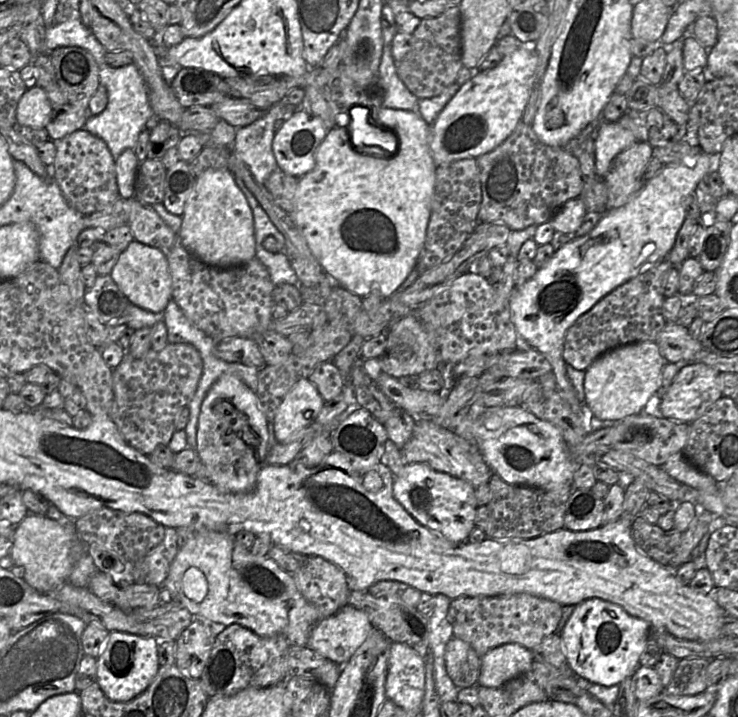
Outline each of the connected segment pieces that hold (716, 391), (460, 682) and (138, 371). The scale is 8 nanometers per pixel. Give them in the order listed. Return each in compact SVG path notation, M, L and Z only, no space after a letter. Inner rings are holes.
M688 362L674 377L667 392L660 398L660 413L664 418L691 424L722 397L718 370L701 362Z
M452 637L445 649L445 665L452 682L460 689L477 684L481 659L471 646L456 637Z
M187 343L170 344L158 352L148 351L141 358L125 352L121 363L113 369L114 403L110 418L128 445L143 453L151 454L158 446L167 446L175 432L174 419L177 412L193 398L203 372L202 358L195 347Z

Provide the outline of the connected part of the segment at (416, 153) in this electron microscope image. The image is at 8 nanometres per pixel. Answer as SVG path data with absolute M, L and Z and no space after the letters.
M381 107L373 114L373 120L376 126L385 130L391 130L396 134L398 146L395 153L377 155L372 152L361 152L352 145L348 127L335 126L334 128L329 129L317 150L313 169L299 178L294 197L294 208L288 215L296 228L303 235L314 258L317 260L323 271L333 279L336 285L346 288L361 298L370 294L378 294L383 299L387 299L398 290L411 271L415 269L420 251L423 248L432 210L432 200L436 180L436 163L429 147L431 125L429 125L419 113Z

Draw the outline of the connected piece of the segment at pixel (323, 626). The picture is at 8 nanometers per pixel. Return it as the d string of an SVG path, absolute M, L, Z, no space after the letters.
M347 604L313 627L307 647L344 666L375 630L367 614Z

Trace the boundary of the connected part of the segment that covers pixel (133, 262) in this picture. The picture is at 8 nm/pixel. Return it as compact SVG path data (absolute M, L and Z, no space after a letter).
M136 240L120 253L110 276L129 302L144 310L164 312L172 299L172 283L166 256L159 249Z

